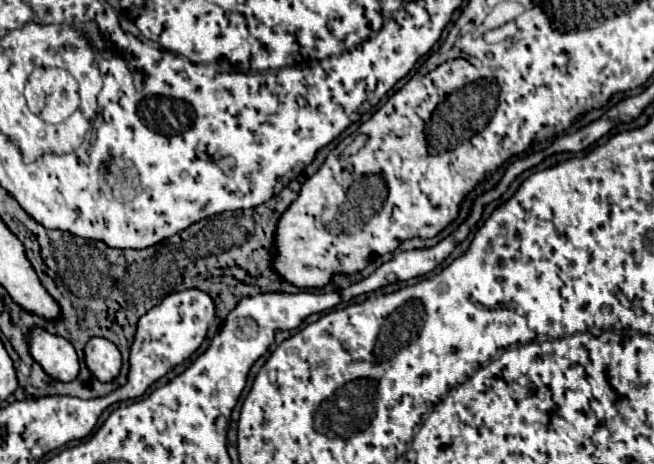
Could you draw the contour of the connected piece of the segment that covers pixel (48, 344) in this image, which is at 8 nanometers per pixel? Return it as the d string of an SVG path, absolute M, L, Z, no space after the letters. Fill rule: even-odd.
M34 328L30 334L30 354L44 372L60 382L72 382L78 376L80 362L74 346L54 334Z

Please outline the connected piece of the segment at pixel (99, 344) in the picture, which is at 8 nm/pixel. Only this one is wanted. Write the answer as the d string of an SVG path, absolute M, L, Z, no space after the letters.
M90 338L84 348L84 360L100 382L112 382L122 368L120 350L112 342L106 342L106 338Z

